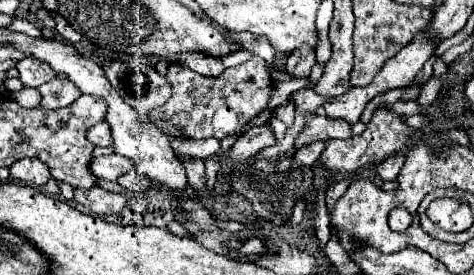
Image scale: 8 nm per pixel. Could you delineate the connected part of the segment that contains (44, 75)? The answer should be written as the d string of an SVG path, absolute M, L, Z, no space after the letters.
M22 58L16 68L20 70L20 80L26 84L26 86L40 86L44 84L46 80L54 78L56 72L42 60L38 58Z

